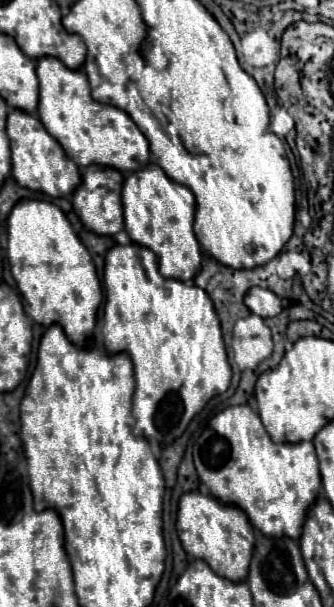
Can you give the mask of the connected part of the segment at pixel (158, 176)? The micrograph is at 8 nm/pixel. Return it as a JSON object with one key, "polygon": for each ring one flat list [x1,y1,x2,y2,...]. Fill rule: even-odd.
{"polygon":[[149,163,125,177,121,199,125,231,133,243,143,243,155,251,161,275,183,281,193,279,195,271,199,271,201,247,193,233,195,197,189,188,169,179,159,165]]}

